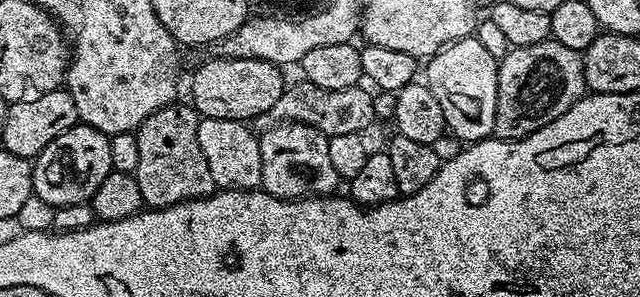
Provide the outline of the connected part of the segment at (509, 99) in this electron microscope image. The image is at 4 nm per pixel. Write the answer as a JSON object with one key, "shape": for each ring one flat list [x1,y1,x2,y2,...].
{"shape":[[556,39,537,41,537,45,512,47,504,59,498,60,497,113,495,114,494,138,524,139,529,133,549,125,561,113,583,98,587,82,583,76,583,56,578,51,561,45]]}

